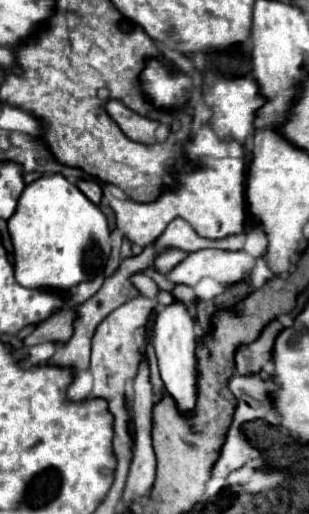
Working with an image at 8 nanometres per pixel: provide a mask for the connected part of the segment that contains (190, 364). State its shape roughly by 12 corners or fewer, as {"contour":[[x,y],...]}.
{"contour":[[185,304],[155,314],[151,344],[177,412],[197,404],[197,326]]}

